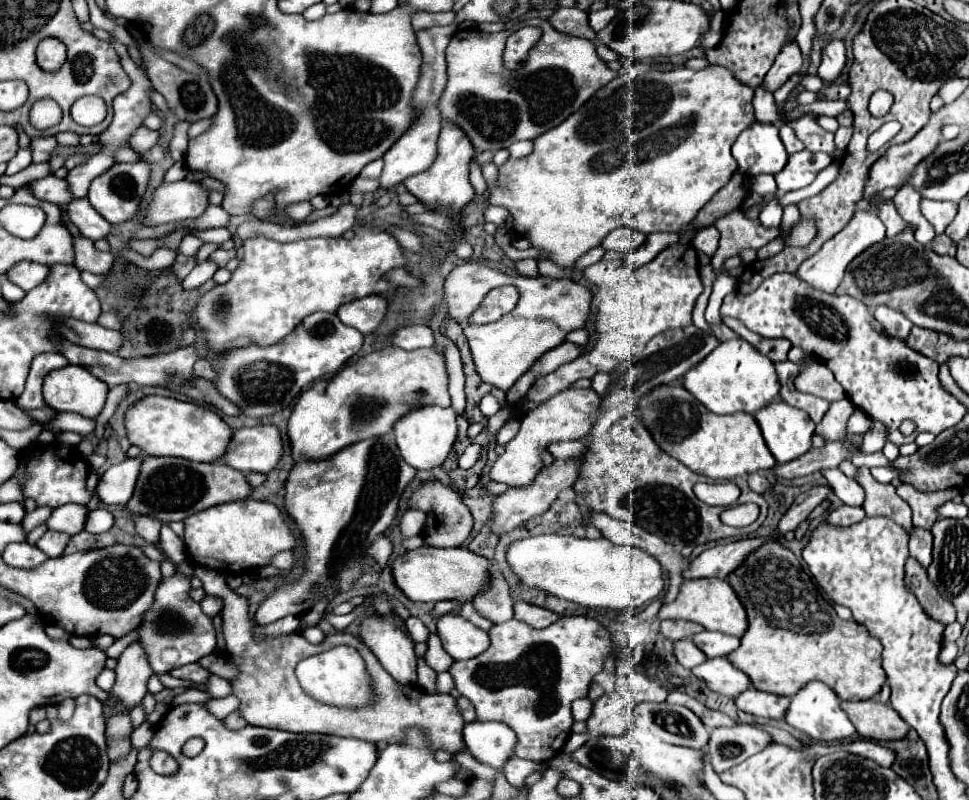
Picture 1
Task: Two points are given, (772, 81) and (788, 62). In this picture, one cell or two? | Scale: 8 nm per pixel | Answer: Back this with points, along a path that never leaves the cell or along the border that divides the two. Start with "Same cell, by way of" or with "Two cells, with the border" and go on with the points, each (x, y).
Same cell, by way of (786, 70)

